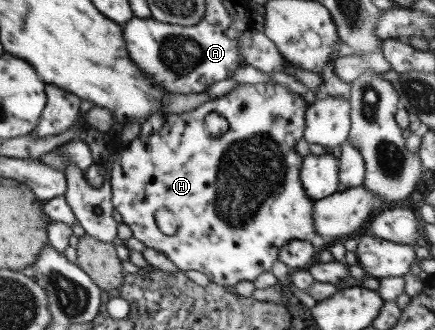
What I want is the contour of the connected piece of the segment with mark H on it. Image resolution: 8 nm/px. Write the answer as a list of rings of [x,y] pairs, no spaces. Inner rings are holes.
[[[267,82],[267,83],[252,83],[252,85],[248,84],[239,84],[236,85],[230,92],[224,94],[221,97],[214,98],[213,100],[210,99],[200,105],[198,105],[196,108],[186,111],[180,114],[167,114],[166,119],[164,119],[163,124],[161,126],[161,129],[159,132],[153,132],[152,134],[149,134],[147,137],[144,137],[142,139],[139,139],[138,135],[130,141],[130,143],[123,149],[119,150],[118,147],[114,146],[116,144],[116,141],[113,142],[113,150],[110,153],[110,156],[108,157],[105,165],[106,169],[106,180],[108,181],[110,185],[110,195],[111,195],[111,205],[118,213],[120,214],[121,222],[124,223],[124,225],[127,225],[130,228],[131,235],[134,236],[142,245],[145,247],[152,247],[152,249],[155,249],[156,251],[160,251],[164,253],[172,261],[172,263],[177,267],[178,270],[182,270],[183,272],[187,272],[188,269],[190,271],[200,271],[200,273],[204,273],[206,275],[207,279],[218,285],[218,286],[230,286],[234,287],[237,285],[239,281],[254,281],[255,277],[258,277],[261,273],[264,272],[270,272],[270,266],[274,261],[277,259],[278,250],[280,247],[282,247],[286,242],[290,242],[292,240],[303,240],[308,233],[314,233],[315,225],[312,227],[312,221],[314,221],[312,217],[312,206],[314,205],[314,201],[312,199],[308,199],[307,195],[304,193],[304,187],[302,187],[299,179],[299,169],[302,163],[302,157],[294,151],[294,146],[296,145],[297,141],[300,140],[300,137],[303,137],[303,129],[305,128],[305,111],[306,111],[306,101],[304,101],[304,98],[302,98],[300,95],[290,92],[290,90],[286,89],[284,85],[278,85],[274,82]],[[208,113],[218,113],[218,115],[222,115],[224,119],[226,119],[226,122],[228,122],[228,129],[226,129],[226,133],[224,135],[220,135],[220,137],[212,137],[212,135],[209,135],[206,133],[206,129],[204,129],[204,115],[208,115]],[[160,208],[166,208],[174,214],[174,218],[178,220],[178,231],[174,233],[174,235],[164,235],[164,233],[161,233],[160,229],[156,227],[156,223],[154,223],[154,212]]]

